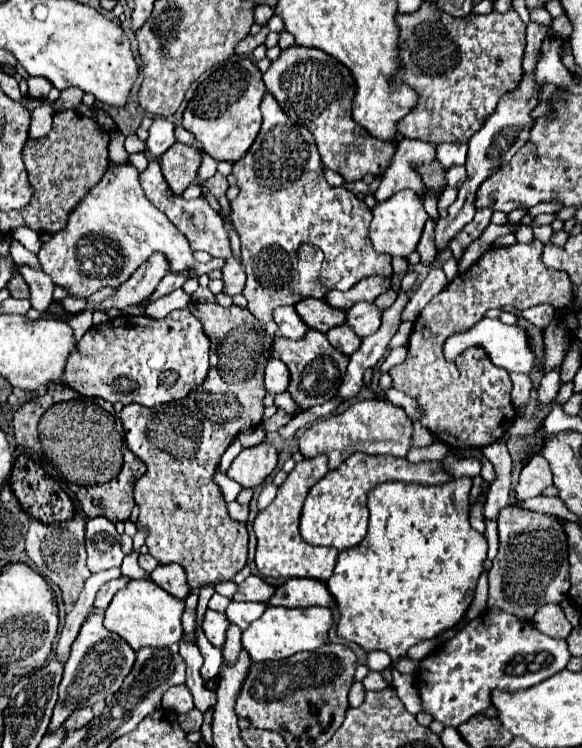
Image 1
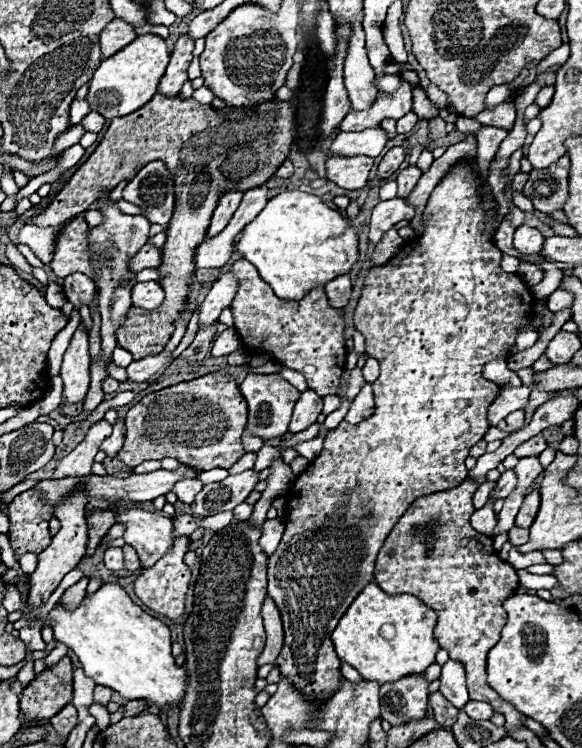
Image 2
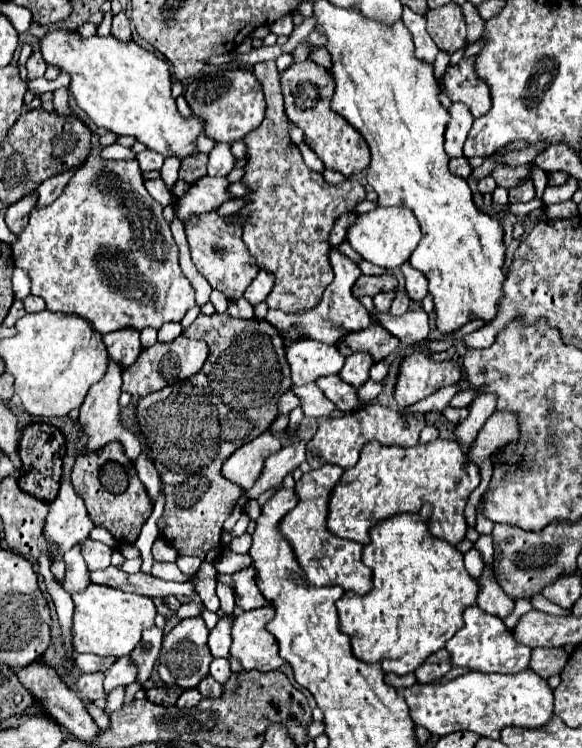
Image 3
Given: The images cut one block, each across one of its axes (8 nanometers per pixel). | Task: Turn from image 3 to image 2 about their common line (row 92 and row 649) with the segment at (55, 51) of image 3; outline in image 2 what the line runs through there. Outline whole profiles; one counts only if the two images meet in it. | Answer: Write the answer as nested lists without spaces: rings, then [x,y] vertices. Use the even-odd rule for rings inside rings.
[[[118,584],[102,586],[90,598],[84,598],[74,612],[54,606],[48,622],[54,622],[54,638],[74,650],[86,676],[96,684],[108,686],[128,700],[146,700],[160,712],[182,704],[188,672],[178,670],[180,666],[174,662],[170,628],[136,606]]]

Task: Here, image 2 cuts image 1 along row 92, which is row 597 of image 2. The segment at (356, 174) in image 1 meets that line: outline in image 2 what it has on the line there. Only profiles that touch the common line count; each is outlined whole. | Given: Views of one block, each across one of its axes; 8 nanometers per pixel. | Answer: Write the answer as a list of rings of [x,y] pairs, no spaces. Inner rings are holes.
[[[456,164],[450,170],[450,174],[434,188],[434,192],[428,200],[428,206],[424,208],[426,232],[420,238],[408,242],[388,264],[370,268],[370,272],[364,280],[362,296],[356,306],[354,324],[356,324],[356,330],[362,332],[362,336],[366,340],[364,342],[366,354],[380,362],[380,376],[372,384],[376,410],[372,416],[368,416],[366,420],[362,420],[358,424],[346,424],[346,426],[338,426],[336,430],[332,430],[328,434],[328,438],[324,440],[324,450],[320,452],[320,456],[310,462],[308,470],[302,472],[302,476],[298,476],[294,480],[294,486],[290,488],[290,492],[286,492],[286,504],[290,508],[288,516],[284,518],[286,530],[284,530],[280,546],[268,558],[268,596],[272,596],[272,600],[276,602],[280,614],[282,614],[282,622],[284,622],[284,648],[282,648],[276,664],[278,664],[282,676],[288,676],[288,680],[292,680],[292,684],[296,684],[296,688],[300,688],[300,692],[304,692],[304,696],[312,696],[312,700],[326,700],[328,696],[332,696],[332,692],[336,692],[336,688],[340,688],[340,678],[342,678],[340,660],[334,654],[334,644],[330,640],[330,634],[334,632],[338,620],[348,610],[348,606],[358,596],[358,592],[362,592],[364,584],[370,584],[374,580],[376,556],[384,544],[384,538],[388,536],[388,532],[396,524],[396,520],[400,520],[400,516],[412,504],[412,500],[418,500],[420,496],[424,496],[428,492],[444,492],[448,488],[456,488],[456,484],[462,484],[466,480],[468,470],[464,466],[464,460],[468,458],[470,448],[478,440],[482,440],[486,430],[490,428],[488,420],[486,420],[486,412],[500,390],[494,382],[488,382],[482,378],[480,372],[482,372],[484,364],[490,360],[496,360],[496,358],[506,360],[502,350],[514,344],[516,330],[520,324],[526,322],[526,326],[530,330],[534,330],[530,326],[534,296],[532,296],[530,288],[520,280],[518,274],[508,274],[500,268],[502,252],[494,244],[494,232],[496,232],[498,220],[496,220],[496,212],[490,216],[482,208],[482,190],[480,188],[482,186],[480,186],[478,174],[474,174],[468,164]]]

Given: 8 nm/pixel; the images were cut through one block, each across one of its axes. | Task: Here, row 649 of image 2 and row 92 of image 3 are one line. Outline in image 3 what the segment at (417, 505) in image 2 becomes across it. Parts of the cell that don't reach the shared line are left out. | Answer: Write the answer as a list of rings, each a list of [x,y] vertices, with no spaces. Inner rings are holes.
[[[464,56],[458,64],[448,66],[442,80],[440,80],[440,88],[448,94],[448,98],[452,102],[462,102],[468,106],[468,110],[478,118],[482,114],[486,114],[492,108],[492,94],[488,92],[488,84],[484,80],[480,80],[480,76],[476,74],[476,56]]]

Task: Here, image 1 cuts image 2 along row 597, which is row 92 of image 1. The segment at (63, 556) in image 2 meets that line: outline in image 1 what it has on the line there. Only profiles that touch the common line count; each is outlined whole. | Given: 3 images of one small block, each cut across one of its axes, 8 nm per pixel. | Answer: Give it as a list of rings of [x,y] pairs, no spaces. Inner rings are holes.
[[[28,78],[28,86],[30,86],[28,94],[32,98],[44,98],[52,90],[52,84],[46,78]]]

